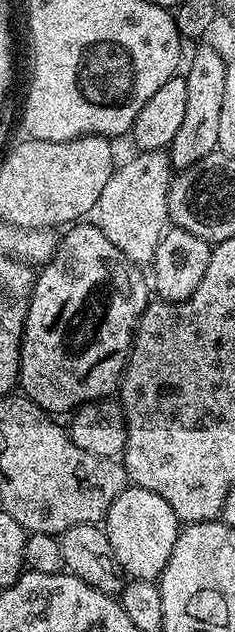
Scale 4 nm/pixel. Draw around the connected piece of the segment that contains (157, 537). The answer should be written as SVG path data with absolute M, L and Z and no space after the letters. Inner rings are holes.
M126 487L111 503L103 528L115 551L115 559L130 578L156 582L171 559L171 551L177 542L179 522L171 503L155 495L155 491Z

